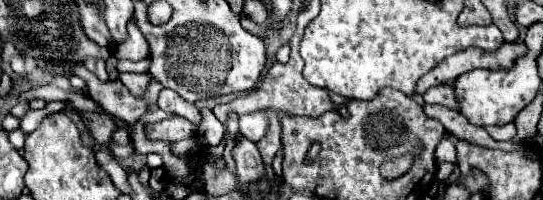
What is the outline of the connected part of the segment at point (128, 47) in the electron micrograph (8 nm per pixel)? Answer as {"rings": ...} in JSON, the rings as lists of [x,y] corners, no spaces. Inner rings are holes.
{"rings":[[[134,20],[128,26],[128,40],[116,48],[116,58],[128,58],[132,62],[140,62],[148,58],[148,42],[140,36],[140,30],[134,26]]]}

